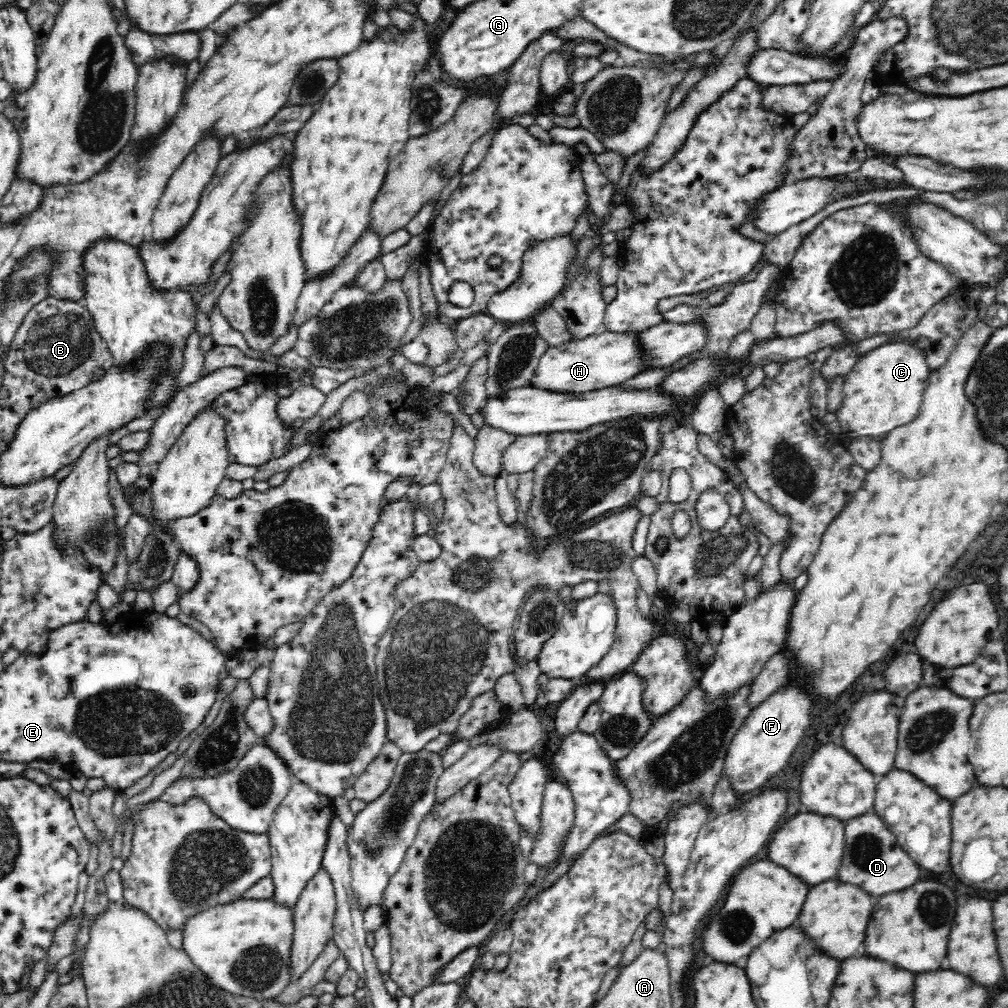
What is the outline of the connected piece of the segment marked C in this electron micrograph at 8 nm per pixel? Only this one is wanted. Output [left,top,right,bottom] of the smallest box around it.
[835,335,932,438]

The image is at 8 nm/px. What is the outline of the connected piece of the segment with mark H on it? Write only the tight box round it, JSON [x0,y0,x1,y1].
[529,330,645,394]

